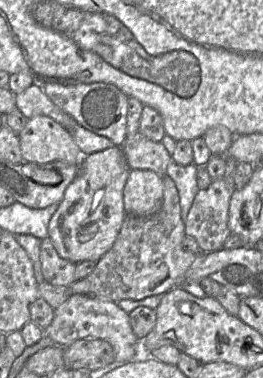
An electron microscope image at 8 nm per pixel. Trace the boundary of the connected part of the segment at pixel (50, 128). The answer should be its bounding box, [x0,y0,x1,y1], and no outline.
[18,115,82,166]

